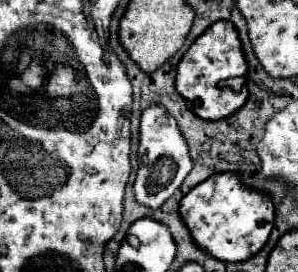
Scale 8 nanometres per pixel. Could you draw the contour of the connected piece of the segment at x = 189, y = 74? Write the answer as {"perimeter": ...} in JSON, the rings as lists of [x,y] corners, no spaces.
{"perimeter":[[[215,22],[209,30],[205,30],[185,52],[181,62],[177,64],[177,76],[175,76],[175,88],[185,98],[189,110],[197,114],[203,120],[221,120],[231,114],[235,114],[247,100],[247,88],[243,88],[239,94],[219,88],[217,84],[221,80],[233,78],[233,76],[245,76],[247,74],[247,62],[241,50],[241,42],[237,36],[237,30],[231,22]]]}

